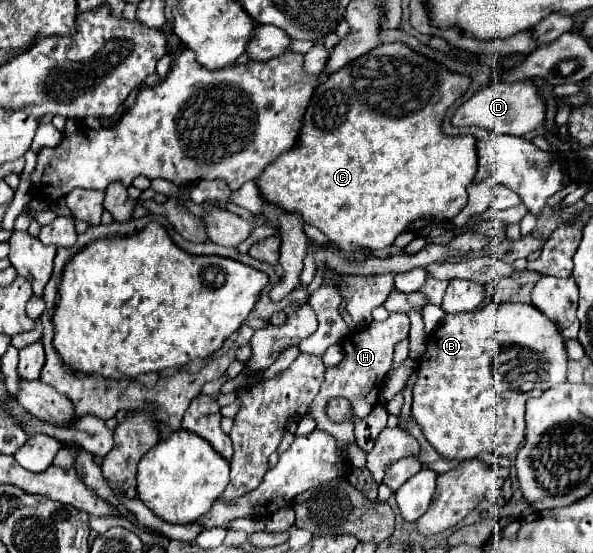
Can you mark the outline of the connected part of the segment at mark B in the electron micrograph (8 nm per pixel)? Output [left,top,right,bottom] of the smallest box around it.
[412,302,566,460]

